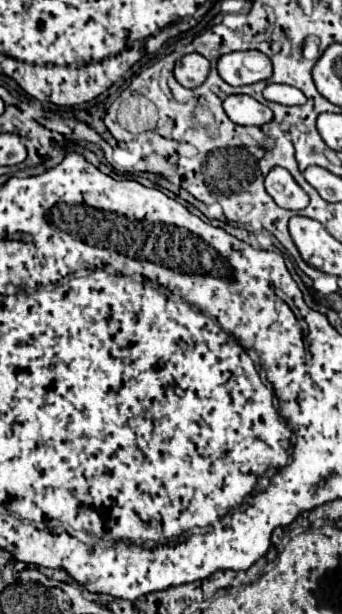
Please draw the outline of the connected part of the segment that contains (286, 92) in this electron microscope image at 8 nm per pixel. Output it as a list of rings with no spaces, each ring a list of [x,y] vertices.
[[[267,85],[263,91],[263,97],[267,101],[275,101],[281,105],[303,105],[307,101],[303,91],[299,91],[291,85]]]

